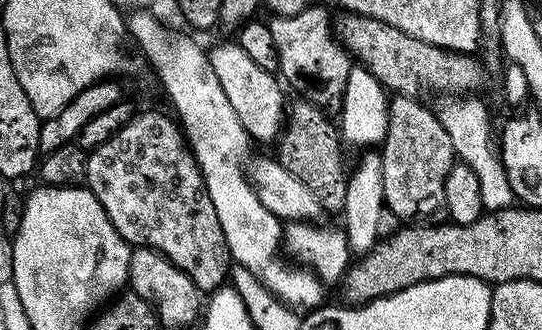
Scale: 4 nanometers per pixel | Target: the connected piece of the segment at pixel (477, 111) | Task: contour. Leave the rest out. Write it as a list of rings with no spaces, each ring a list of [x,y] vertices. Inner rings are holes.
[[[466,95],[461,99],[446,99],[442,106],[437,106],[436,112],[444,131],[448,131],[448,139],[452,139],[455,158],[472,167],[476,180],[480,182],[483,210],[508,209],[515,204],[516,198],[496,148],[496,129],[490,126],[490,113],[480,98],[478,95]]]

